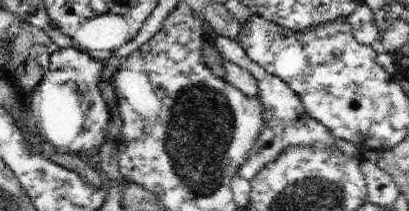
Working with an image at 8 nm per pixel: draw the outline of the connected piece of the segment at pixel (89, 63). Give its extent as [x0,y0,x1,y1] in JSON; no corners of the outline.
[31,48,109,153]

